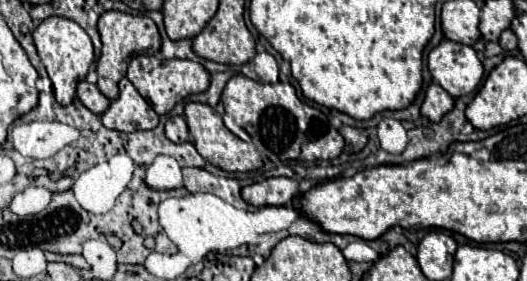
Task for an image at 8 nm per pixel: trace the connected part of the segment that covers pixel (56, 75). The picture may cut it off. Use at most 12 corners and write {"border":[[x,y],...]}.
{"border":[[48,17],[34,45],[56,101],[72,103],[94,61],[88,33]]}

